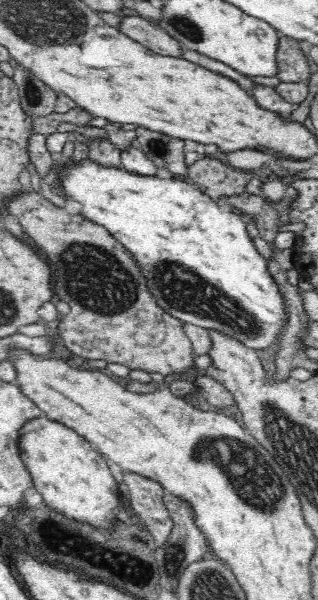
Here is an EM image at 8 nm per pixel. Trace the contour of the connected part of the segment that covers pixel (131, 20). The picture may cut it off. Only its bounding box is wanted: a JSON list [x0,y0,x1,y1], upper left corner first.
[119,17,183,57]

